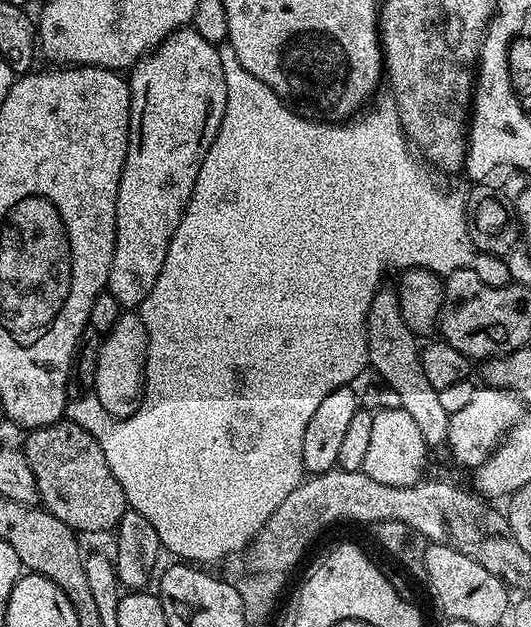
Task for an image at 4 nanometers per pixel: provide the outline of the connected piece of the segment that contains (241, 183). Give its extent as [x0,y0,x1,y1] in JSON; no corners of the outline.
[65,45,477,565]

